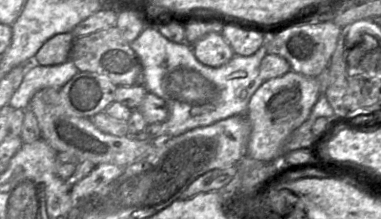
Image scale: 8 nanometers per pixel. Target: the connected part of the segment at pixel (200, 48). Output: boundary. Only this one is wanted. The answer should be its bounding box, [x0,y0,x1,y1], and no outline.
[191,33,235,67]

